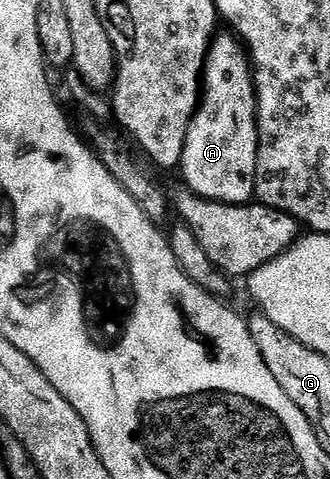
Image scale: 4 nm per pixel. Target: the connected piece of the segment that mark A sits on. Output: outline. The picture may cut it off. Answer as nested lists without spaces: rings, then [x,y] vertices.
[[[217,34],[204,62],[204,77],[200,103],[186,133],[186,145],[182,149],[179,174],[184,174],[183,186],[198,197],[223,203],[250,203],[256,194],[258,173],[258,149],[260,134],[256,128],[256,86],[252,80],[250,56],[235,34]]]

